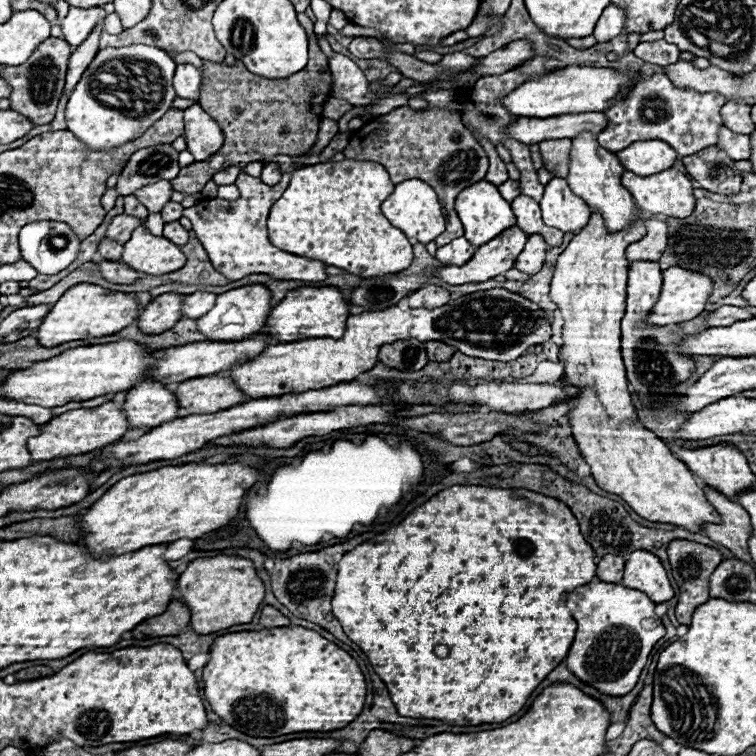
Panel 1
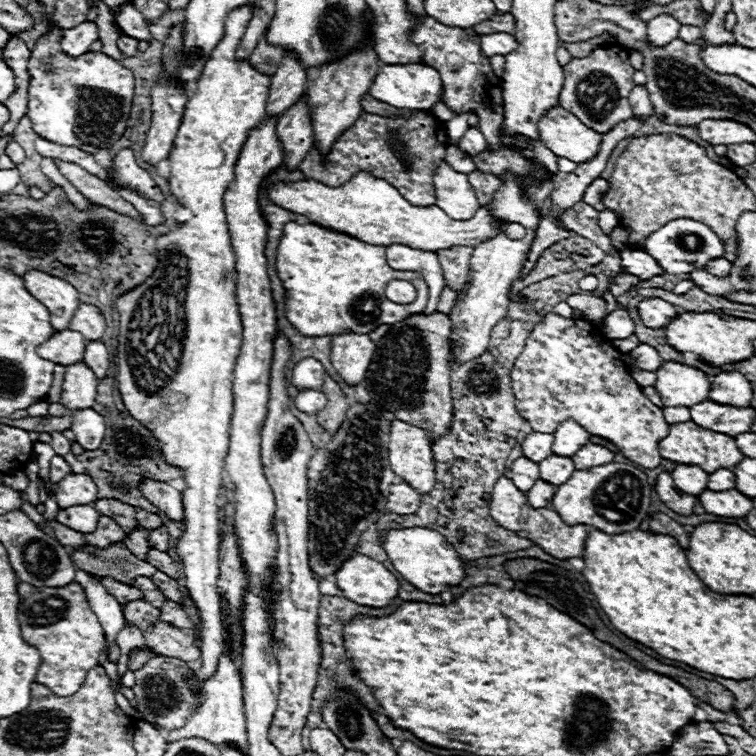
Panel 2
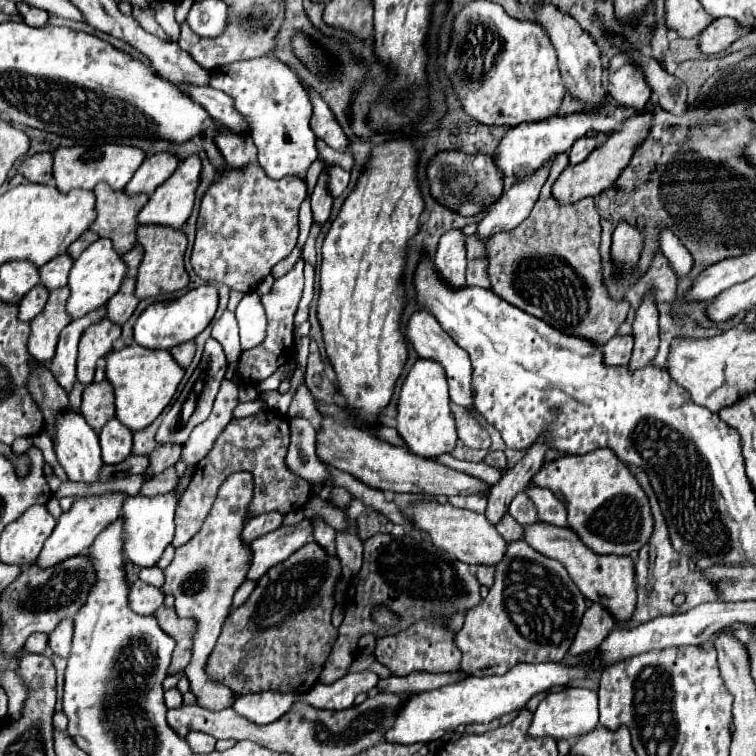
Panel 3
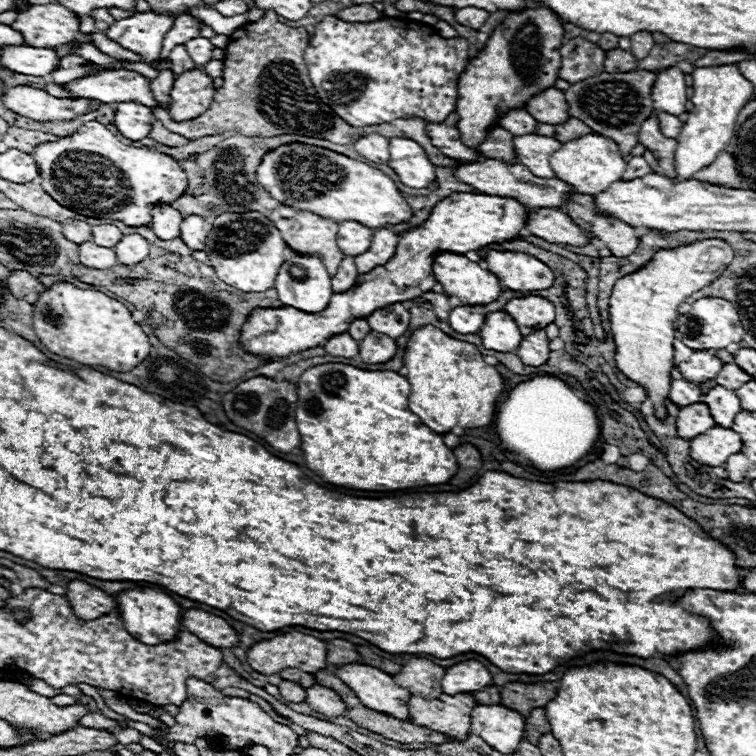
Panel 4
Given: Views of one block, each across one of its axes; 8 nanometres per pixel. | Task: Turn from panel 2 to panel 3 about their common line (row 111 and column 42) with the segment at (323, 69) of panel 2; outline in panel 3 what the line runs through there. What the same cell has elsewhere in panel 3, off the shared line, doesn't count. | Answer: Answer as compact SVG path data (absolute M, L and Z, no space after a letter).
M58 288L50 292L50 298L44 310L30 322L30 338L28 338L28 352L38 362L50 362L56 352L56 342L64 326L70 322L64 304L68 300L70 290Z

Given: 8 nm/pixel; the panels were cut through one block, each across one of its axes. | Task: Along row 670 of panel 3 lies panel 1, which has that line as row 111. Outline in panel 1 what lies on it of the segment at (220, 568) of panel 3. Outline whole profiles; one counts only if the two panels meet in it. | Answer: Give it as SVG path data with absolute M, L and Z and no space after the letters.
M192 104L184 110L184 138L196 162L208 160L224 144L222 128L200 108L200 104Z

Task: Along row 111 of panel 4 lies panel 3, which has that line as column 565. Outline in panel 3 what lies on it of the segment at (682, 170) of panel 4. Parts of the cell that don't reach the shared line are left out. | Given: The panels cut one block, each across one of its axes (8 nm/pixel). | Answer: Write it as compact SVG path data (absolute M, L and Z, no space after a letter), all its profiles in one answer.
M570 688L566 692L550 692L536 708L528 728L530 738L550 736L554 740L572 740L588 734L598 724L598 696L586 688Z

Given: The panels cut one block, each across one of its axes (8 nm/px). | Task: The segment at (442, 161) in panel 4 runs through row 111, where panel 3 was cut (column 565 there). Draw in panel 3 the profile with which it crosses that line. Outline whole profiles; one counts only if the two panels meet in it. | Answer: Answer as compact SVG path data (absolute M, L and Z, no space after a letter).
M568 154L556 156L550 176L530 216L510 232L498 232L486 240L488 276L492 290L506 302L542 318L568 334L580 334L606 344L618 332L630 310L628 298L612 298L602 274L600 216L592 198L572 206L558 206L552 198L552 182L568 166Z

